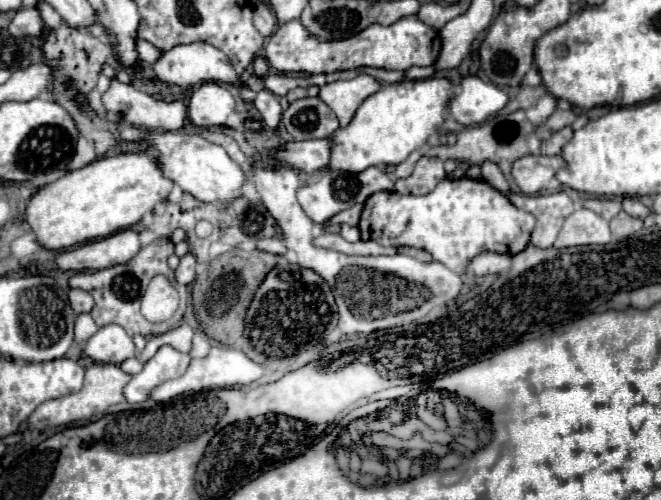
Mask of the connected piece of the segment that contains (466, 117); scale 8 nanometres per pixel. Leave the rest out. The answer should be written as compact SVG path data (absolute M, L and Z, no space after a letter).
M466 76L460 82L460 92L454 96L454 100L450 100L448 106L456 122L472 126L498 114L508 100L508 94L500 86L484 82L478 76Z

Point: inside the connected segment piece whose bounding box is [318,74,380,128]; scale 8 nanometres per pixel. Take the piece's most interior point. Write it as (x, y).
(344, 97)

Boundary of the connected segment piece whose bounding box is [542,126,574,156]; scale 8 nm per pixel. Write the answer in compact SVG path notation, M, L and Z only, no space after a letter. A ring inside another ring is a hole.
M566 126L566 128L554 132L548 140L542 142L542 154L546 154L546 156L560 154L560 148L562 148L570 138L572 138L572 132L574 132L574 130L572 130L570 126Z

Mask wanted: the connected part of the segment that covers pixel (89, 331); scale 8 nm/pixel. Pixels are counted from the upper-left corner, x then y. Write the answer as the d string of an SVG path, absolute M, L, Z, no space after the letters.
M80 314L76 318L76 342L88 340L88 336L92 336L96 330L98 330L98 326L94 324L90 314Z

